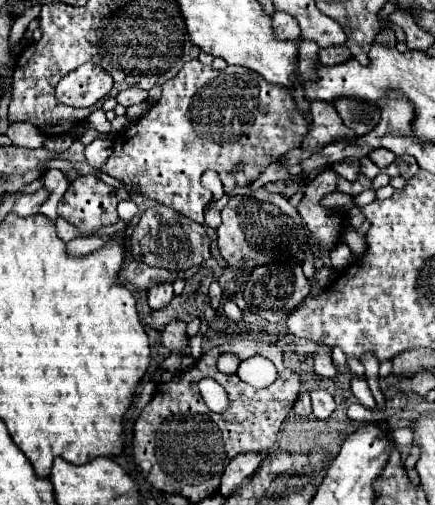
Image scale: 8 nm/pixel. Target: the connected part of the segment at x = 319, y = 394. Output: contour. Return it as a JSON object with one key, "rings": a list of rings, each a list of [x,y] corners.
{"rings":[[[315,387],[315,389],[309,391],[309,395],[311,395],[311,401],[313,401],[313,415],[317,419],[327,419],[335,411],[333,395],[327,389]]]}

